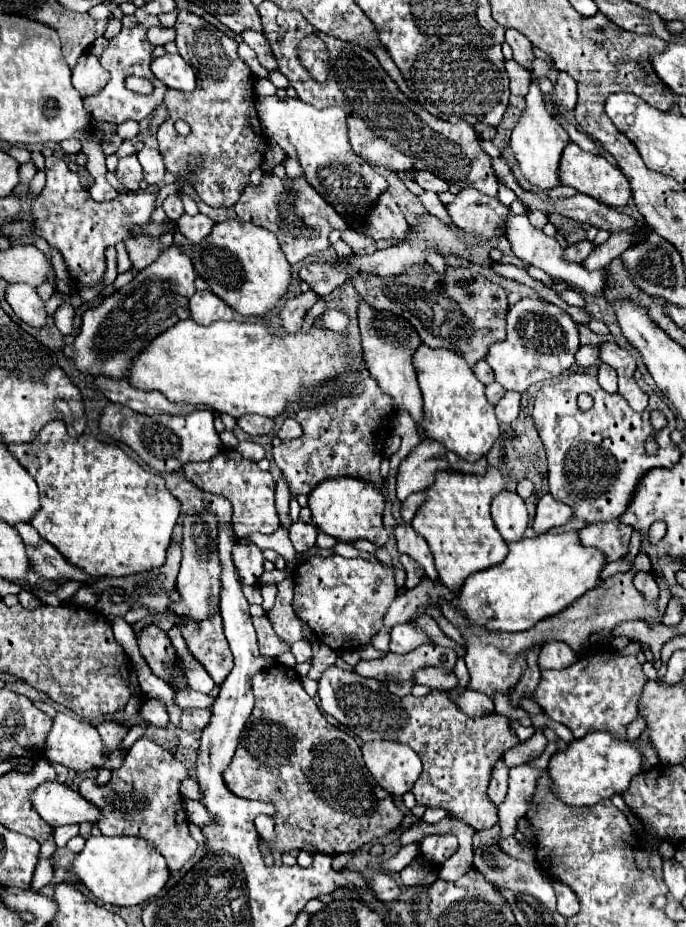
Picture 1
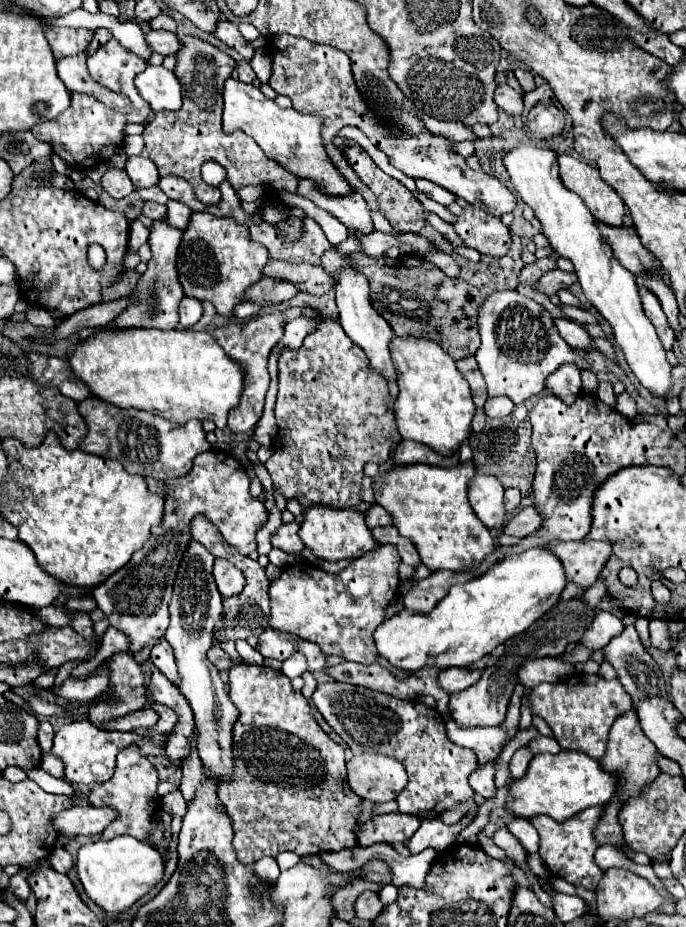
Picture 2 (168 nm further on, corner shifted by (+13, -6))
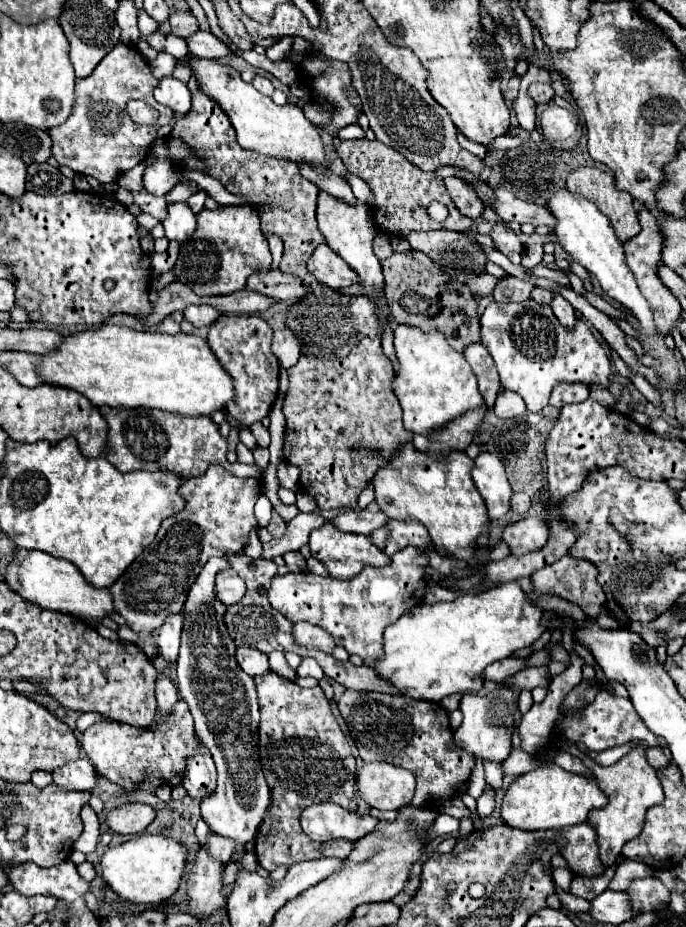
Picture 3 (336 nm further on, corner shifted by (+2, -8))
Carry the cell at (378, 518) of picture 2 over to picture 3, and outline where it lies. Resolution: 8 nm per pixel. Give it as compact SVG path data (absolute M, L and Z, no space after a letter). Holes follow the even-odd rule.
M345 510L339 512L331 522L337 530L341 532L353 532L353 534L369 534L373 530L377 530L379 526L387 524L387 516L379 510L375 514L371 514L369 510Z

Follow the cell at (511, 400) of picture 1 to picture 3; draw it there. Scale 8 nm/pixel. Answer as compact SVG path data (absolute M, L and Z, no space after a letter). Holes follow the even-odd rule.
M501 388L499 394L497 394L493 410L495 410L495 414L499 418L513 418L513 416L525 414L525 402L523 402L523 398L519 394Z

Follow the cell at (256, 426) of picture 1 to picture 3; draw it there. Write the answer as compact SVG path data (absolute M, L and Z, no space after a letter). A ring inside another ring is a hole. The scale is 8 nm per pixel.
M219 316L217 322L209 326L207 344L225 368L227 374L233 378L235 398L229 402L227 412L235 418L241 426L251 426L253 422L261 422L275 398L277 398L277 374L279 374L279 360L271 352L273 328L261 316Z

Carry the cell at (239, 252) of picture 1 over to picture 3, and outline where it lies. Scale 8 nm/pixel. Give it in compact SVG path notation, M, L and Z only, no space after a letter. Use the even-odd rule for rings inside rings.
M249 204L219 206L217 210L201 210L197 214L195 234L181 246L173 272L179 282L187 284L199 296L231 294L245 288L245 280L253 272L267 272L271 252L267 238L259 230L257 210Z

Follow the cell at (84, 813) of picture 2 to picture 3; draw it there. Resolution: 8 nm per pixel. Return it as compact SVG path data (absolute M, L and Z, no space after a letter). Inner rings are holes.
M125 804L107 812L107 824L117 834L141 834L155 820L157 810L149 804Z

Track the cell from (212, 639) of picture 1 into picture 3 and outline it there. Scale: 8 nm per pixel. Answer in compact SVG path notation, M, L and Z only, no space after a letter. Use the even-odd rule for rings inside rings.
M241 646L237 648L237 662L249 676L261 676L269 672L269 658L263 652Z

